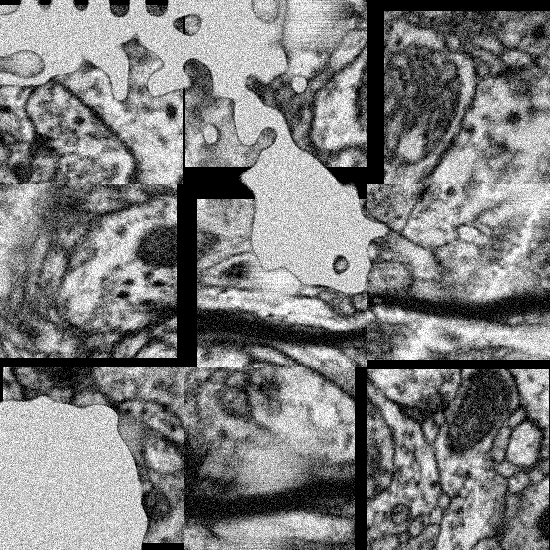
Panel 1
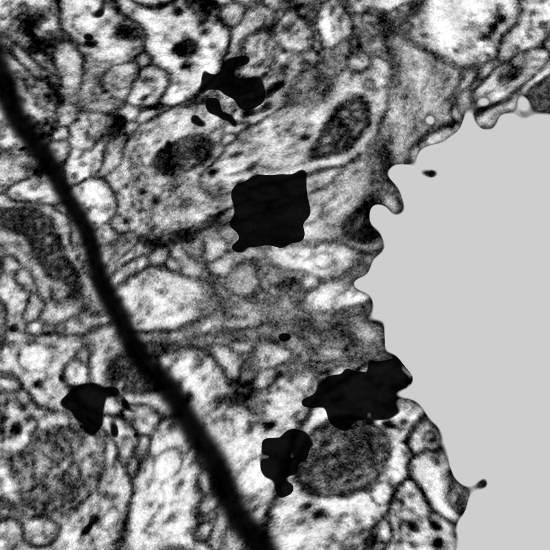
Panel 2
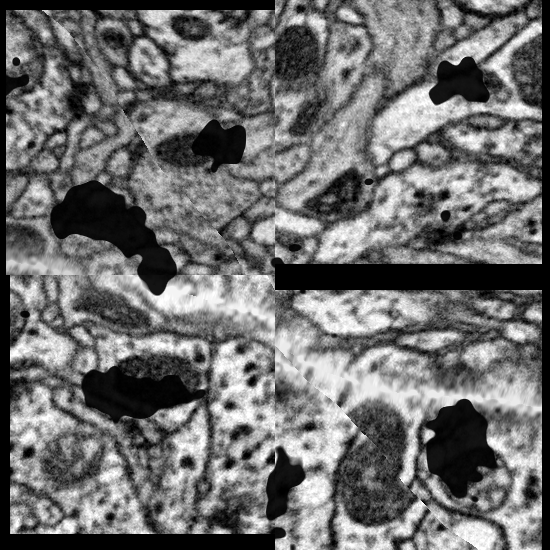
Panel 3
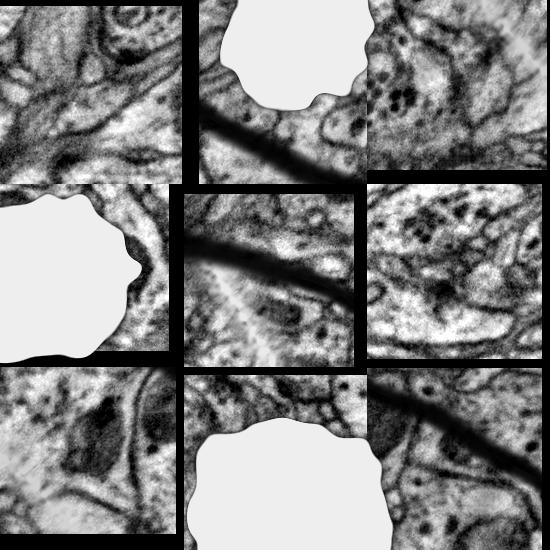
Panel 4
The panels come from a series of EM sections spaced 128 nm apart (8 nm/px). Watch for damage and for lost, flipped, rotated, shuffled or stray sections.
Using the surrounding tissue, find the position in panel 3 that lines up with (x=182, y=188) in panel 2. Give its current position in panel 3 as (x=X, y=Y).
(x=202, y=179)

